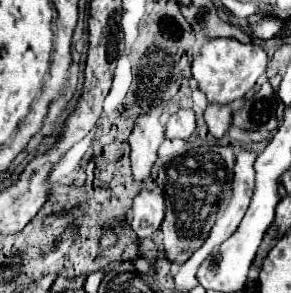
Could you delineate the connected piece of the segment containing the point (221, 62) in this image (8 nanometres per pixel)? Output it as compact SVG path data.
M236 38L208 40L192 62L192 76L198 88L206 94L208 104L230 104L254 88L258 78L266 72L266 52L258 44L242 44Z

